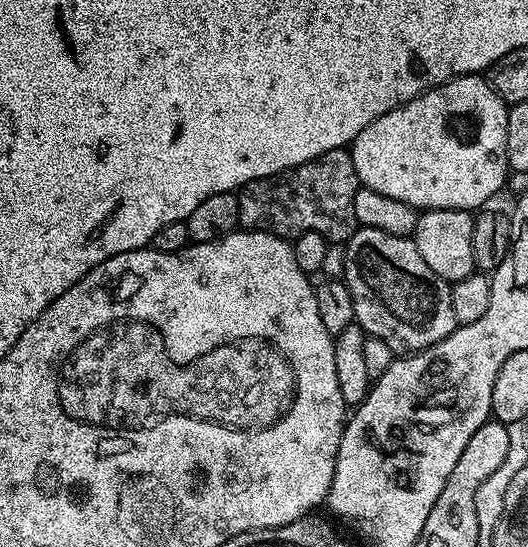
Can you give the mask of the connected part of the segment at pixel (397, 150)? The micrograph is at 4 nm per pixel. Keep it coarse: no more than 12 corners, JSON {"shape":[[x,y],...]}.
{"shape":[[480,74],[383,113],[360,186],[476,212],[501,191],[509,107]]}

